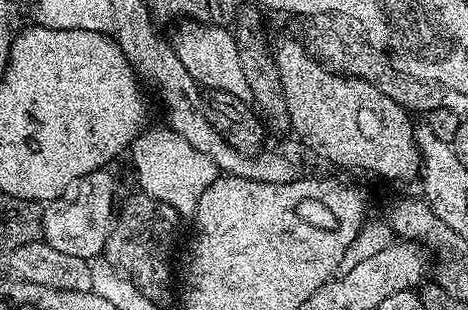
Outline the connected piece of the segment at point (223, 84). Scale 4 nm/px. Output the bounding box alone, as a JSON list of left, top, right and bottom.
[169,18,250,101]

